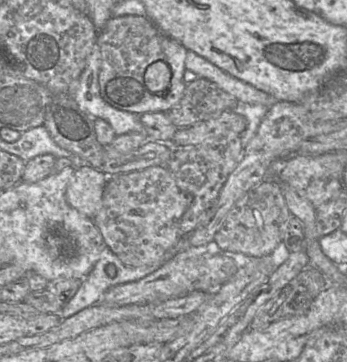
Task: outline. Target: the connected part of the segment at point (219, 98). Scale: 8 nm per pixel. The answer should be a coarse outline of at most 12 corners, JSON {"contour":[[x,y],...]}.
{"contour":[[198,77],[167,114],[181,128],[234,111],[233,95]]}

